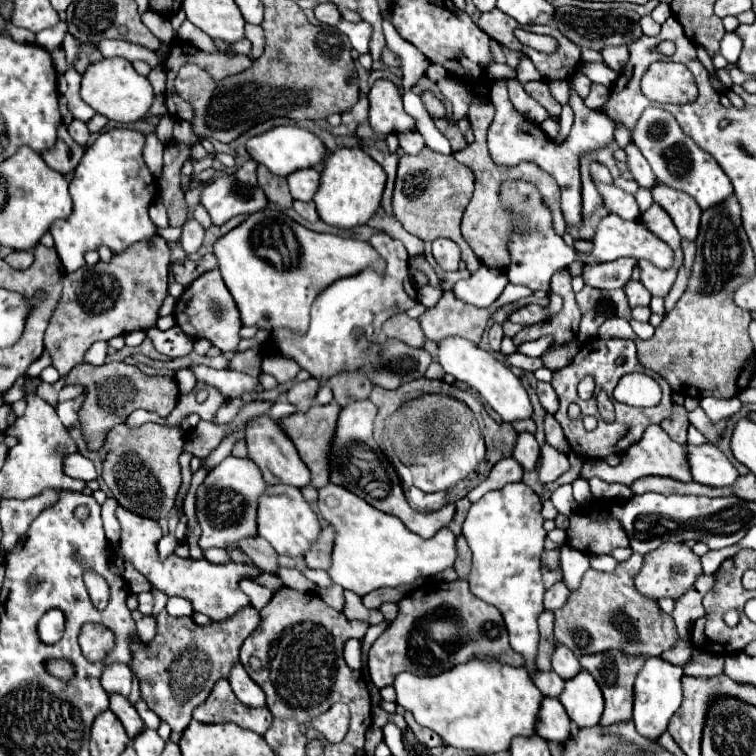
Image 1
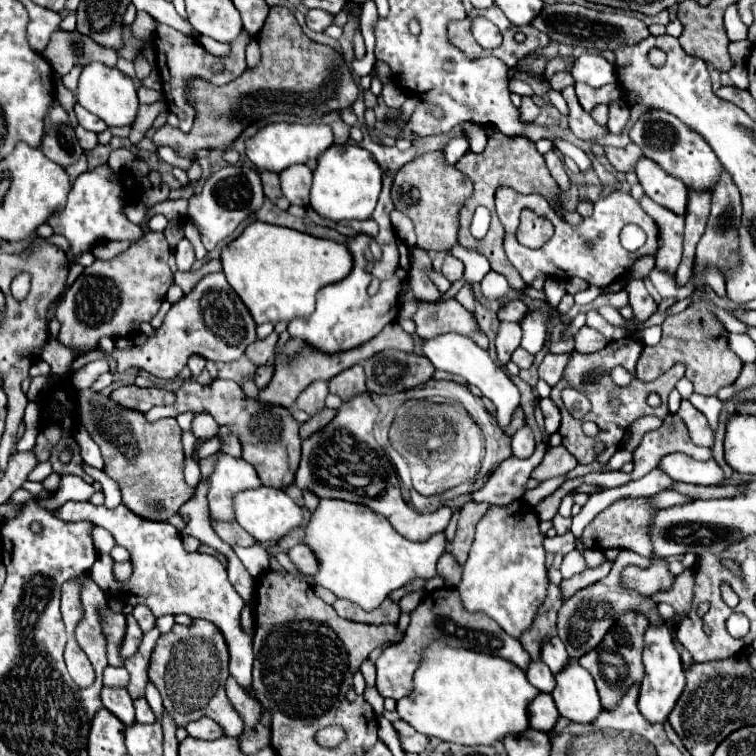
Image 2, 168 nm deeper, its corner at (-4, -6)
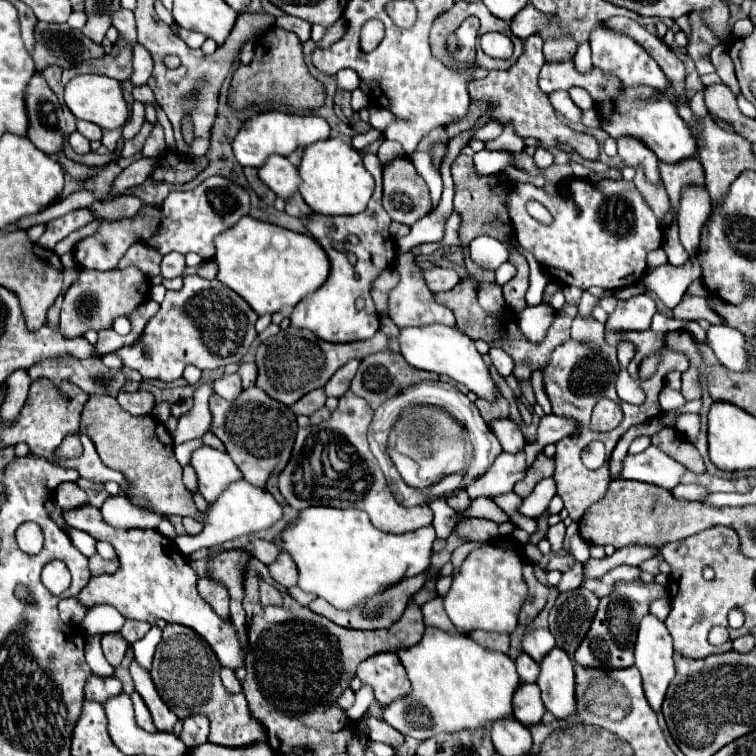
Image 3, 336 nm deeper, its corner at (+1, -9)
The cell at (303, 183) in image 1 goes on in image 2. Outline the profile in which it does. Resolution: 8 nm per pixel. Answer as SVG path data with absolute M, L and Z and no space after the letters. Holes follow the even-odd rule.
M293 164L293 166L285 168L279 174L279 182L281 182L281 190L283 190L285 198L291 204L307 206L309 204L311 178L313 178L313 172L307 164Z

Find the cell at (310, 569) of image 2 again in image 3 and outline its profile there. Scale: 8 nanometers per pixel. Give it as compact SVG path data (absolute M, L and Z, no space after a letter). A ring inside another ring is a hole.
M282 551L278 555L278 559L268 565L270 569L270 575L282 585L282 587L292 587L296 585L296 579L298 579L298 571L296 571L296 563L292 563L290 555L286 551Z

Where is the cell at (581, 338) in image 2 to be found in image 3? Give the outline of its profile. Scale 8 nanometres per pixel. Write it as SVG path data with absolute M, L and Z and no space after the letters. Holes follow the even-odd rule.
M580 314L574 318L571 325L571 338L578 343L596 343L604 345L604 325L598 323L594 317L580 317Z

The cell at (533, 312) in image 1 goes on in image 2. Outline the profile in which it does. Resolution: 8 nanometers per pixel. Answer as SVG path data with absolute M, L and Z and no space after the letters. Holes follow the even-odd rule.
M511 300L497 312L499 320L505 320L505 322L521 322L525 314L527 314L527 306L521 300Z

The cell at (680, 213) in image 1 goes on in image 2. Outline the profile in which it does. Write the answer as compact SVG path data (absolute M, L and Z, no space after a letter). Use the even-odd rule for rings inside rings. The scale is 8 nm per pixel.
M639 158L635 164L637 178L645 190L645 194L655 200L657 204L673 210L675 214L685 214L685 204L687 204L687 186L667 174L659 164L655 164L649 158Z

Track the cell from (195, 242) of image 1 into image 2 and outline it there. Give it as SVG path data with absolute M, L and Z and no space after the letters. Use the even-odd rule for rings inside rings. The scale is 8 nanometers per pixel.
M187 238L179 240L179 244L175 246L175 260L177 260L179 270L191 270L193 262L195 262L195 252Z

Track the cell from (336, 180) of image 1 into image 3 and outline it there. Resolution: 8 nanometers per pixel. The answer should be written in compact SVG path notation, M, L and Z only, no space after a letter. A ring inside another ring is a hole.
M338 137L306 147L298 171L302 177L300 195L318 215L356 215L366 209L374 191L374 179L366 171L360 153Z

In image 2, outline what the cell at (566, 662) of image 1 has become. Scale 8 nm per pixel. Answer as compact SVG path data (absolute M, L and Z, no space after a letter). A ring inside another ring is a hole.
M559 636L549 638L549 640L541 646L541 660L551 668L553 674L557 674L557 672L569 662L569 656L567 656L567 652L565 652L565 644L561 644Z

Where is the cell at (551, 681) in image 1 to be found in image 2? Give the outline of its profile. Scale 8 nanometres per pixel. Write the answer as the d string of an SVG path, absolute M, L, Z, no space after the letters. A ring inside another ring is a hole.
M531 660L525 672L527 672L527 680L529 680L539 692L553 692L555 676L553 676L553 672L547 668L547 664L543 664L541 660Z

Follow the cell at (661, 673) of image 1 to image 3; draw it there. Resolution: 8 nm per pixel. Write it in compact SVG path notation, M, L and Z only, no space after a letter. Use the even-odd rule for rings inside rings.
M646 615L642 621L640 621L640 629L638 629L638 639L636 639L636 647L634 647L634 655L636 655L636 667L642 675L642 685L644 685L644 693L646 693L646 699L650 703L650 707L654 711L660 711L662 707L662 701L664 701L664 695L666 695L666 689L670 685L670 681L674 679L676 675L676 669L674 669L674 649L672 649L672 637L666 629L666 625L662 621L658 621L656 617L652 615Z

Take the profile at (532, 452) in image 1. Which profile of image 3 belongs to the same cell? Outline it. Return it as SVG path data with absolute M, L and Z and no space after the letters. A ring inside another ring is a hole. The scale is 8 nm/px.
M498 419L498 421L492 421L490 423L490 429L494 431L494 435L498 437L502 449L506 453L516 453L520 449L524 449L526 445L526 439L522 435L522 429L510 421L510 419Z

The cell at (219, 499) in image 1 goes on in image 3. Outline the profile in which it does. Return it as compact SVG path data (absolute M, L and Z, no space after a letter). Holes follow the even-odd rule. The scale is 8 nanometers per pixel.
M206 445L192 453L190 463L198 475L198 491L208 503L214 503L224 487L228 487L228 483L242 479L240 469L236 467L236 463L232 463L228 453L216 451Z

